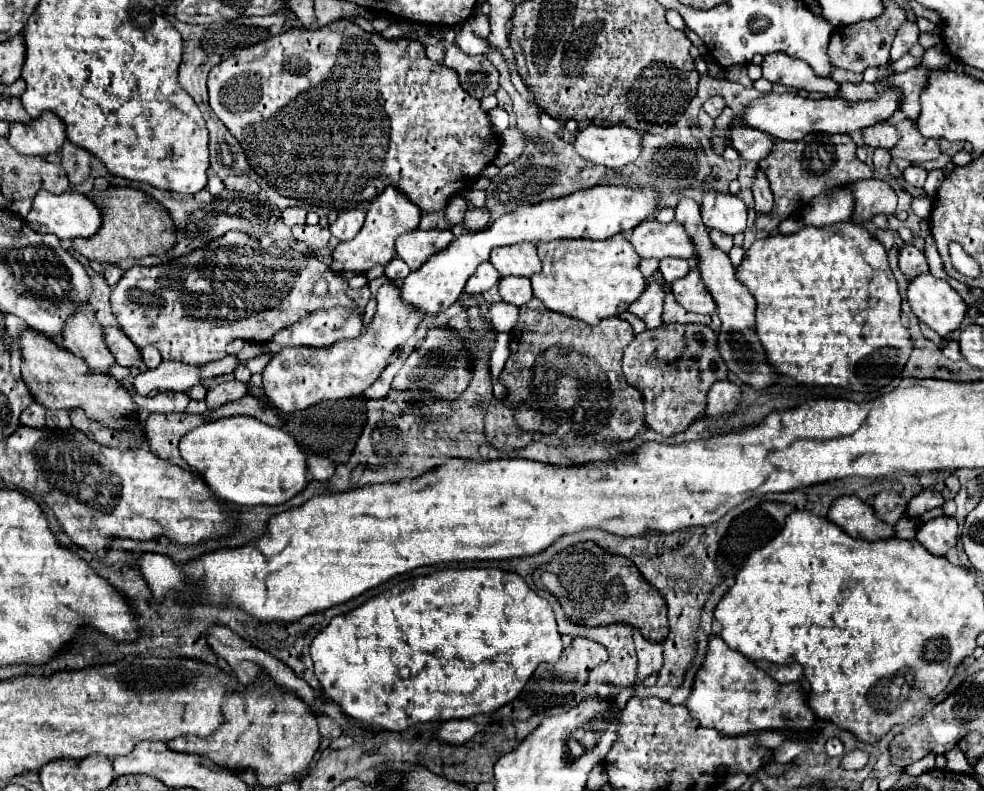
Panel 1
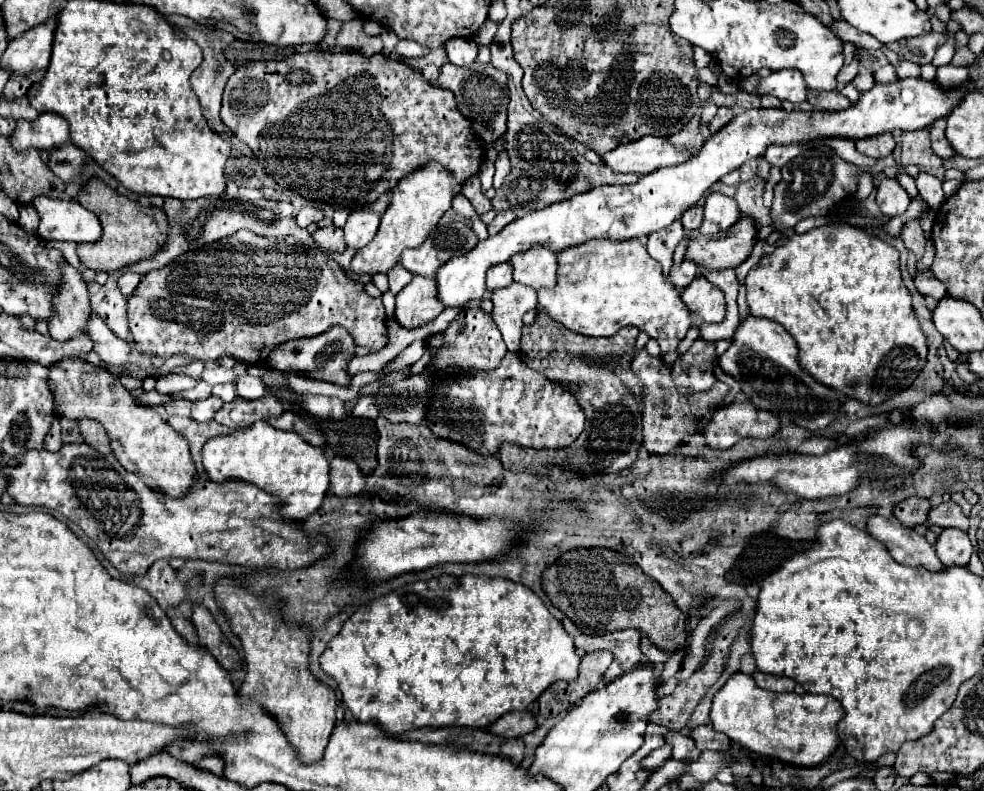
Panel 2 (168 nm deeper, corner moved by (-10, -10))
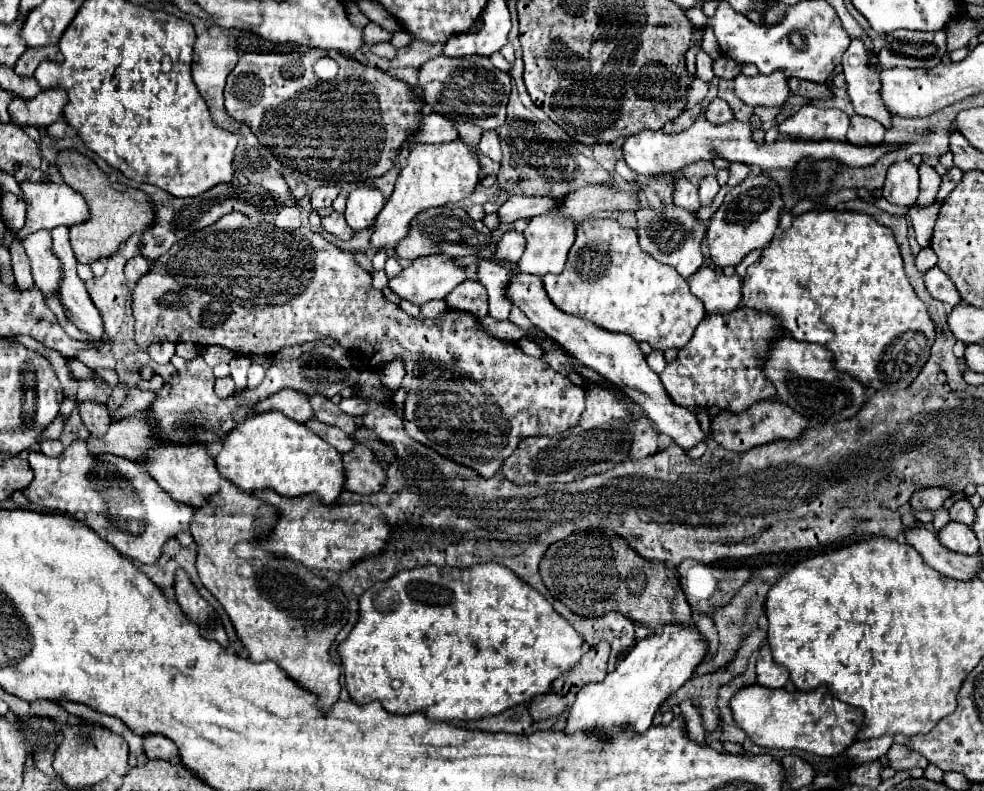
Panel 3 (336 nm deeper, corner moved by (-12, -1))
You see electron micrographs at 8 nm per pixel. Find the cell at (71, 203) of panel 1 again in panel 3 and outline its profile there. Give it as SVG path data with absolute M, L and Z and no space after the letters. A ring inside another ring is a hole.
M24 182L24 184L20 184L20 190L24 194L24 202L28 208L26 224L18 232L20 238L24 234L36 232L40 228L52 230L56 226L74 226L74 224L82 224L88 220L88 204L76 190L72 190L64 182L60 182L60 184L56 184L56 182Z

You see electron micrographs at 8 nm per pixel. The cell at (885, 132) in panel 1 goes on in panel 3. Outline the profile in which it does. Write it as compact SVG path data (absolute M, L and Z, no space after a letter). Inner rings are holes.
M852 116L850 130L847 132L847 141L858 146L876 146L884 142L886 128L866 116Z

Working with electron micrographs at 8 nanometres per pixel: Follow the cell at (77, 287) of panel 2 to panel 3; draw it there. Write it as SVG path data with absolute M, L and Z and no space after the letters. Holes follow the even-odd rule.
M38 230L20 240L32 266L32 276L36 286L44 296L58 294L62 268L58 258L52 254L52 238L48 230Z

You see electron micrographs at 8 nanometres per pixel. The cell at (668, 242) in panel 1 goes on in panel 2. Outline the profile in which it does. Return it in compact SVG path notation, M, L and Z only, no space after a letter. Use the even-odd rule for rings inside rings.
M742 215L742 219L730 227L726 233L708 237L710 245L703 245L702 235L697 233L689 240L684 259L702 265L706 269L728 269L738 267L742 263L754 243L756 243L756 223L752 217ZM710 251L710 253L708 253Z

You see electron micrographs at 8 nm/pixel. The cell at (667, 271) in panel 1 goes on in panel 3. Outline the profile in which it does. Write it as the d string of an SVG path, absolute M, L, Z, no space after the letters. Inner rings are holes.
M662 204L660 212L656 212L650 206L640 208L640 212L636 212L636 218L638 218L636 234L640 240L640 248L648 252L654 260L676 268L682 278L690 278L704 264L700 244L702 244L706 226L702 220L698 220L694 212L684 212L684 208L676 204Z

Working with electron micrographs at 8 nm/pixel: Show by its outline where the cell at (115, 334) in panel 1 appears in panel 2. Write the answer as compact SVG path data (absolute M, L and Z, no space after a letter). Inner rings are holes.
M92 313L90 317L86 333L94 341L94 351L102 357L106 365L122 367L130 361L130 343L116 337L96 313Z

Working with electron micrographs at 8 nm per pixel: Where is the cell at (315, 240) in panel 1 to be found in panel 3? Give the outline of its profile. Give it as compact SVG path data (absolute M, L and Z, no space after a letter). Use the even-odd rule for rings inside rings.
M332 212L330 216L324 216L322 218L322 228L330 234L334 234L336 238L342 238L342 240L350 240L354 236L354 232L348 228L346 220L342 214L338 212Z

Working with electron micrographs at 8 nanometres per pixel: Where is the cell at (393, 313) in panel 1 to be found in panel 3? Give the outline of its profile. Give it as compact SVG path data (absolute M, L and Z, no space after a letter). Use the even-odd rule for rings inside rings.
M432 254L416 258L400 276L390 280L390 288L402 300L422 306L428 300L442 300L464 280L466 272L460 264L444 254Z

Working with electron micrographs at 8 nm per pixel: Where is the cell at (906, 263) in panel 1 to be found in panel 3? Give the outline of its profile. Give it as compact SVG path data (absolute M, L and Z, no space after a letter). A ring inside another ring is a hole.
M940 268L928 270L928 272L924 274L924 282L926 282L928 292L930 292L936 300L940 300L940 302L944 302L944 304L948 304L948 306L952 306L952 308L962 302L962 298L960 298L960 294L958 294L958 290L954 288L952 280L950 280Z

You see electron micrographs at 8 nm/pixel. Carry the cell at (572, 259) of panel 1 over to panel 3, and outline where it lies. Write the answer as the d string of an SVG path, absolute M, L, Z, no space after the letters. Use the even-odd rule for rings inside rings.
M592 218L578 224L576 242L568 252L564 272L558 275L548 273L542 277L542 281L550 300L562 312L590 320L604 330L628 334L638 342L648 342L654 350L684 348L690 342L696 326L706 318L706 308L696 296L692 296L688 280L684 280L672 266L664 266L642 252L636 232L632 232L632 228L622 228L616 220Z

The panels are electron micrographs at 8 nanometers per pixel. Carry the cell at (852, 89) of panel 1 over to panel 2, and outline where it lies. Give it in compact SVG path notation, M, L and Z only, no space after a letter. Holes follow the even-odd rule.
M812 91L808 93L808 103L812 103L820 111L838 111L838 109L848 109L852 101L838 91Z

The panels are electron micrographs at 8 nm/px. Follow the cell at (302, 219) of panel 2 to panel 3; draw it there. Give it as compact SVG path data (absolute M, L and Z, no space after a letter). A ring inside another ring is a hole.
M320 186L320 188L316 188L312 192L312 206L314 206L314 210L318 210L322 206L330 206L332 200L338 196L338 192L340 190L336 186Z

